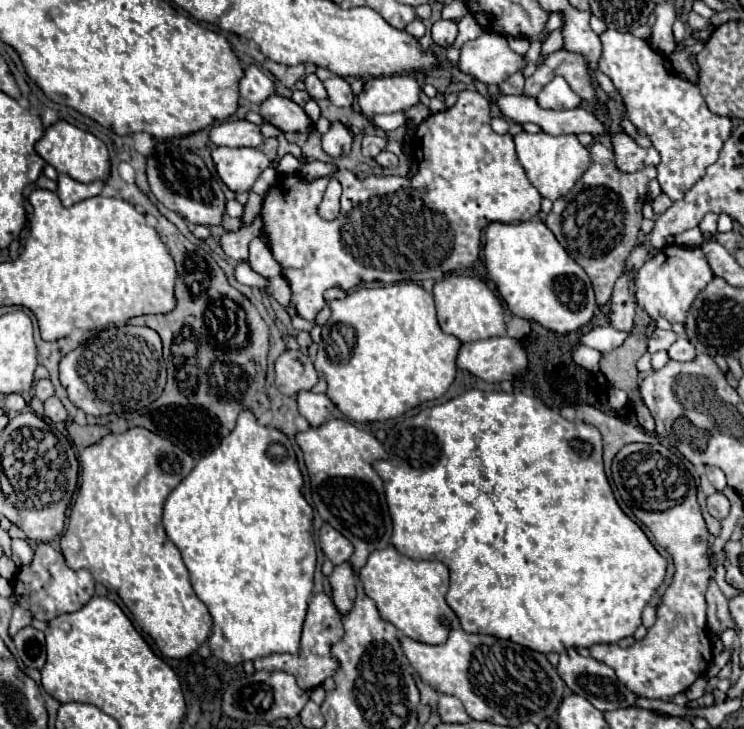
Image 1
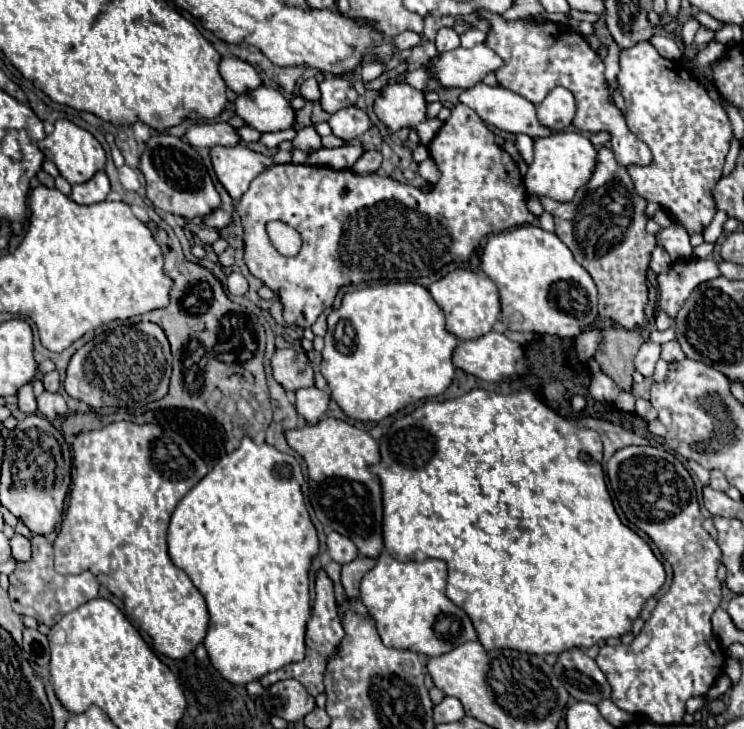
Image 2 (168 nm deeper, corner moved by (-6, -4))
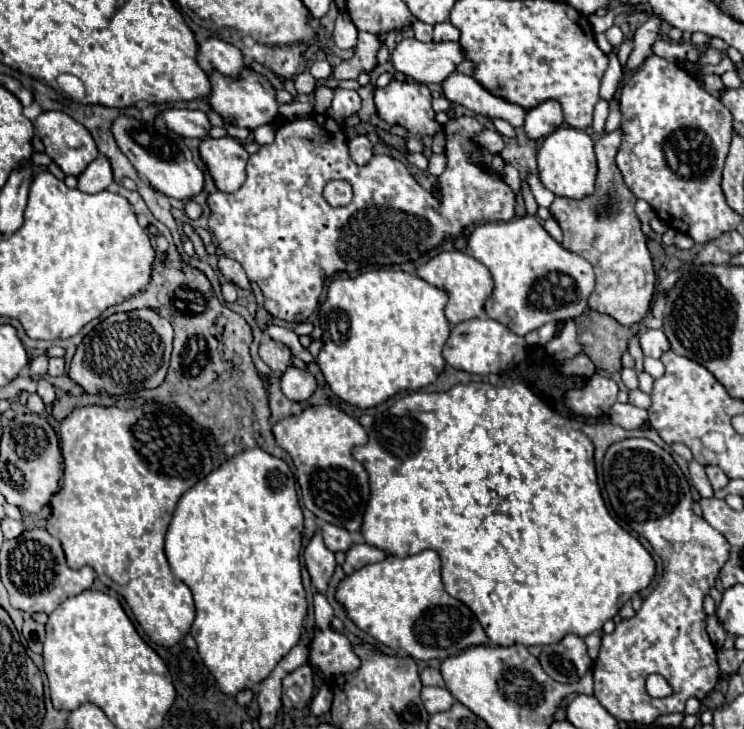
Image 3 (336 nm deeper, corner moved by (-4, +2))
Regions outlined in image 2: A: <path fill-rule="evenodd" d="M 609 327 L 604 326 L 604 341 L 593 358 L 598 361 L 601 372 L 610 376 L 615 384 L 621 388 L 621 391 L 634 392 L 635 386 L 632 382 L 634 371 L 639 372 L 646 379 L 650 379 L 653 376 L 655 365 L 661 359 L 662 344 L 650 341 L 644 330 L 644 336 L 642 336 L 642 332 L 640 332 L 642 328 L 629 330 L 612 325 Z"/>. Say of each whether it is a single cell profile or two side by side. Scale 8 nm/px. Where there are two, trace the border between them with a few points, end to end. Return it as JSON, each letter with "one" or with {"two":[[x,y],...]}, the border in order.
{"A":{"two":[[647,338],[635,354],[633,360],[635,370]]}}

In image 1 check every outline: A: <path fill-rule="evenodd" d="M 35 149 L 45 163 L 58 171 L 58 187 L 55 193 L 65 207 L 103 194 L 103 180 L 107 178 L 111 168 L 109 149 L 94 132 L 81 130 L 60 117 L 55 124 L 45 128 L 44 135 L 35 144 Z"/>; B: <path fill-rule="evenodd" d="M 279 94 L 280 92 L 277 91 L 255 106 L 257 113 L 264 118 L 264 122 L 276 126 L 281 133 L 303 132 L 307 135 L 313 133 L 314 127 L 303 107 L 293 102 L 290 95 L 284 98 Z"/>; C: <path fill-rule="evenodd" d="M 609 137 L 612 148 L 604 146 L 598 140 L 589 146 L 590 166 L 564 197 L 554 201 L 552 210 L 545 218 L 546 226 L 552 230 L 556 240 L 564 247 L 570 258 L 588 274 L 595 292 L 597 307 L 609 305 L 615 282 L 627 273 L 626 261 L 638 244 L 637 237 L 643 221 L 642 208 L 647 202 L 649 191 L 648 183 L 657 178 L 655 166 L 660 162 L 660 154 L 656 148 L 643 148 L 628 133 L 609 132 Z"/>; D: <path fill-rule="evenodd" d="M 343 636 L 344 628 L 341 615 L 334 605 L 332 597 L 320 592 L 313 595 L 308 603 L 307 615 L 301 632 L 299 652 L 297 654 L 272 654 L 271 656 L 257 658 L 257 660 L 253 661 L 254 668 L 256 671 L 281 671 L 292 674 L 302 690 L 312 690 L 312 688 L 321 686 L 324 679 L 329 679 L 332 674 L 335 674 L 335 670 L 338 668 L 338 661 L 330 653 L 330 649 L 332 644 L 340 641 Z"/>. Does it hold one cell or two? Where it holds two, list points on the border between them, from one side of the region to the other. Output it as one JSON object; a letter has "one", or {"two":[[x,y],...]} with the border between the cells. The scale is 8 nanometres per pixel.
{"A":{"two":[[59,173],[65,173],[83,182],[96,179],[102,181]]},"B":"one","C":{"two":[[612,148],[615,165],[622,171],[633,172],[646,165],[652,164],[654,166]]},"D":"one"}

